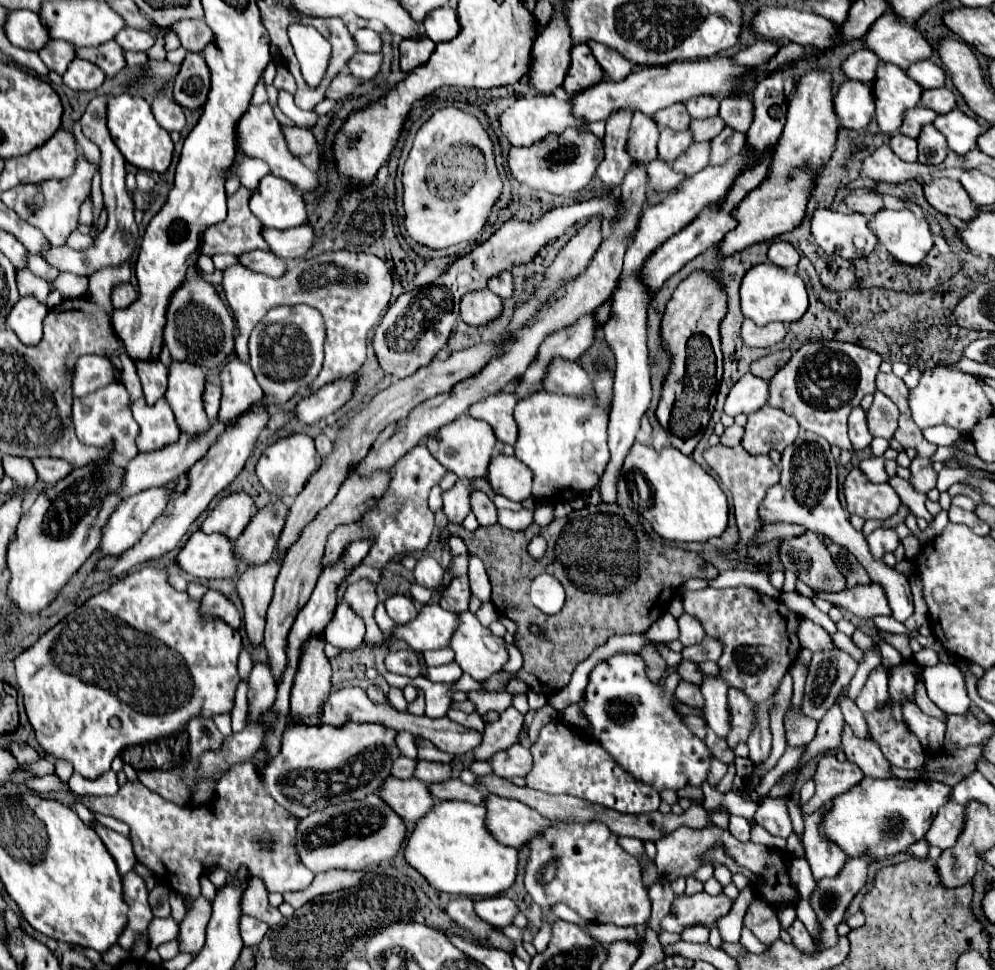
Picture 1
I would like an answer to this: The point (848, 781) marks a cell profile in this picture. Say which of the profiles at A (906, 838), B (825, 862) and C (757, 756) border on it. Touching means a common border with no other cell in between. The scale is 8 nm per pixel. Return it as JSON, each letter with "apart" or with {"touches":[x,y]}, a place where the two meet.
{"A":{"touches":[843,792]},"B":{"touches":[814,811]},"C":"apart"}

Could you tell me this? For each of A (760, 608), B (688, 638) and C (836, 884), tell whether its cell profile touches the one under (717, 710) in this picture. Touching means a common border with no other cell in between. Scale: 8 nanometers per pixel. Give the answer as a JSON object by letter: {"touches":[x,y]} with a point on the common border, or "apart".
{"A":{"touches":[725,680]},"B":"apart","C":"apart"}

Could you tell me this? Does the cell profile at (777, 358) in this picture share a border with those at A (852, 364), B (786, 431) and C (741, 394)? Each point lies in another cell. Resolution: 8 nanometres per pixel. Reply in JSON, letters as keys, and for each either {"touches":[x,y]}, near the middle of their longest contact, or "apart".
{"A":{"touches":[782,367]},"B":"apart","C":{"touches":[758,377]}}

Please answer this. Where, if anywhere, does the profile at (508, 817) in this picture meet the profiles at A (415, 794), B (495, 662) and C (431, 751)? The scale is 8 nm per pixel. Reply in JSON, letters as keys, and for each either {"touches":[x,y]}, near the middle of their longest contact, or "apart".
{"A":"apart","B":"apart","C":"apart"}

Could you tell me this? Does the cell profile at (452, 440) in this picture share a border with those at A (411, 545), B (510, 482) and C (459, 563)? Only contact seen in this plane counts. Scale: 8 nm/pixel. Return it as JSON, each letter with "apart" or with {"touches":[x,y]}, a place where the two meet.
{"A":{"touches":[434,457]},"B":{"touches":[488,463]},"C":"apart"}

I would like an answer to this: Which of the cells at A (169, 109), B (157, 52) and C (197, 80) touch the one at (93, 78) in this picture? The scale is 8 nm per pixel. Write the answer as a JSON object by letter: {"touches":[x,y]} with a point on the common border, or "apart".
{"A":"apart","B":"apart","C":"apart"}

